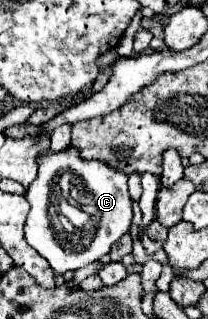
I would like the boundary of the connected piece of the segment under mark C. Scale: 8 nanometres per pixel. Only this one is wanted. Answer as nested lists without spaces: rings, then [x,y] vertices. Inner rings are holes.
[[[61,150],[57,154],[51,154],[51,152],[43,152],[39,156],[39,174],[37,178],[31,182],[25,198],[31,206],[29,214],[27,214],[27,220],[25,220],[25,238],[27,238],[27,244],[37,250],[39,256],[43,256],[49,266],[53,268],[55,274],[65,274],[67,270],[79,270],[103,256],[109,254],[111,246],[125,234],[129,232],[129,224],[131,224],[131,218],[133,218],[133,212],[131,212],[131,198],[129,198],[129,192],[127,192],[127,176],[125,174],[119,174],[117,170],[111,170],[107,164],[103,162],[83,162],[75,150]],[[63,202],[69,202],[71,206],[79,208],[81,212],[87,214],[87,218],[67,218],[63,212],[61,212],[61,204]],[[89,224],[97,224],[95,230],[89,228]]]

